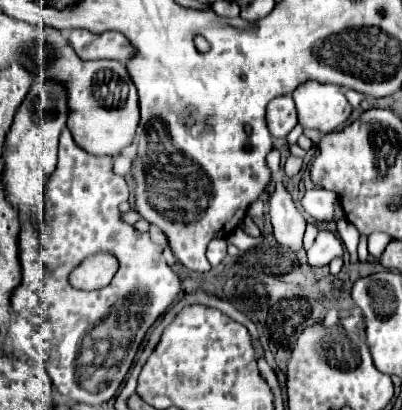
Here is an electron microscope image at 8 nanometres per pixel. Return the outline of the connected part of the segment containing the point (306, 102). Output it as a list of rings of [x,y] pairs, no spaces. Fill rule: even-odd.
[[[306,81],[292,93],[292,97],[296,101],[298,123],[302,127],[334,131],[342,127],[352,113],[352,107],[338,85]]]

